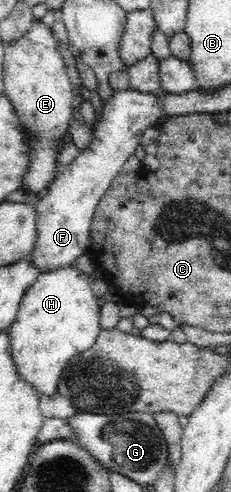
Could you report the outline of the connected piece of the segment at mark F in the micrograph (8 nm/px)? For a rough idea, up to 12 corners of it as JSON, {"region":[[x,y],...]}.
{"region":[[164,89],[104,100],[90,147],[35,205],[40,272],[86,252],[93,212]]}

